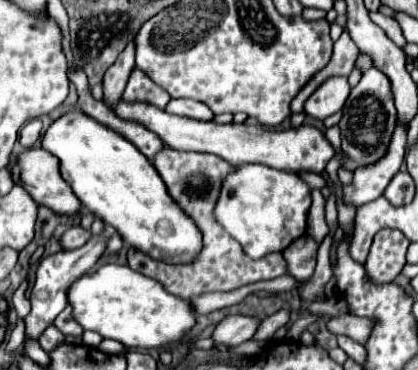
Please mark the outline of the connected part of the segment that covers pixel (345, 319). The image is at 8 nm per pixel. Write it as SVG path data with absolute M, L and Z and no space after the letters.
M340 314L336 318L328 318L326 320L326 328L332 332L332 334L344 334L344 336L350 336L352 340L364 344L370 330L372 330L372 322L366 320L366 318L358 318L358 316L348 316L348 314Z

